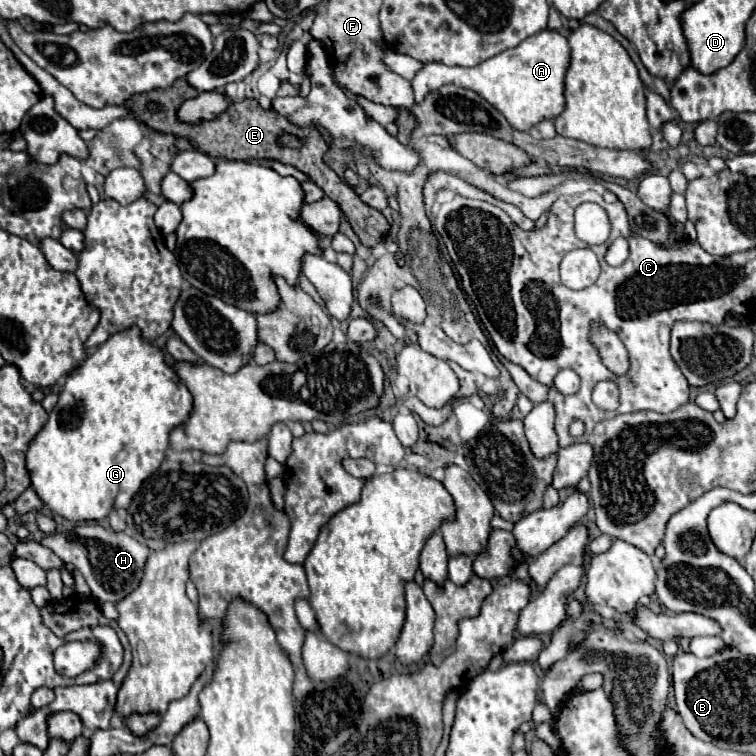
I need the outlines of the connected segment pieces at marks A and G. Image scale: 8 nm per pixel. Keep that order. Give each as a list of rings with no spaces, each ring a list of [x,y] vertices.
[[[544,29],[526,41],[522,41],[514,49],[506,49],[496,57],[476,65],[476,67],[448,67],[444,63],[426,63],[420,73],[412,79],[414,101],[422,103],[428,91],[436,91],[442,85],[458,85],[478,93],[492,107],[496,107],[506,121],[516,131],[530,131],[530,127],[538,125],[544,119],[558,117],[564,103],[564,75],[570,65],[570,45],[568,39],[558,33]]]
[[[136,325],[114,333],[66,377],[48,423],[34,437],[26,453],[32,487],[48,509],[70,521],[102,521],[112,509],[128,509],[140,485],[162,465],[172,429],[182,425],[190,411],[192,395],[164,361],[164,353],[144,341]]]

